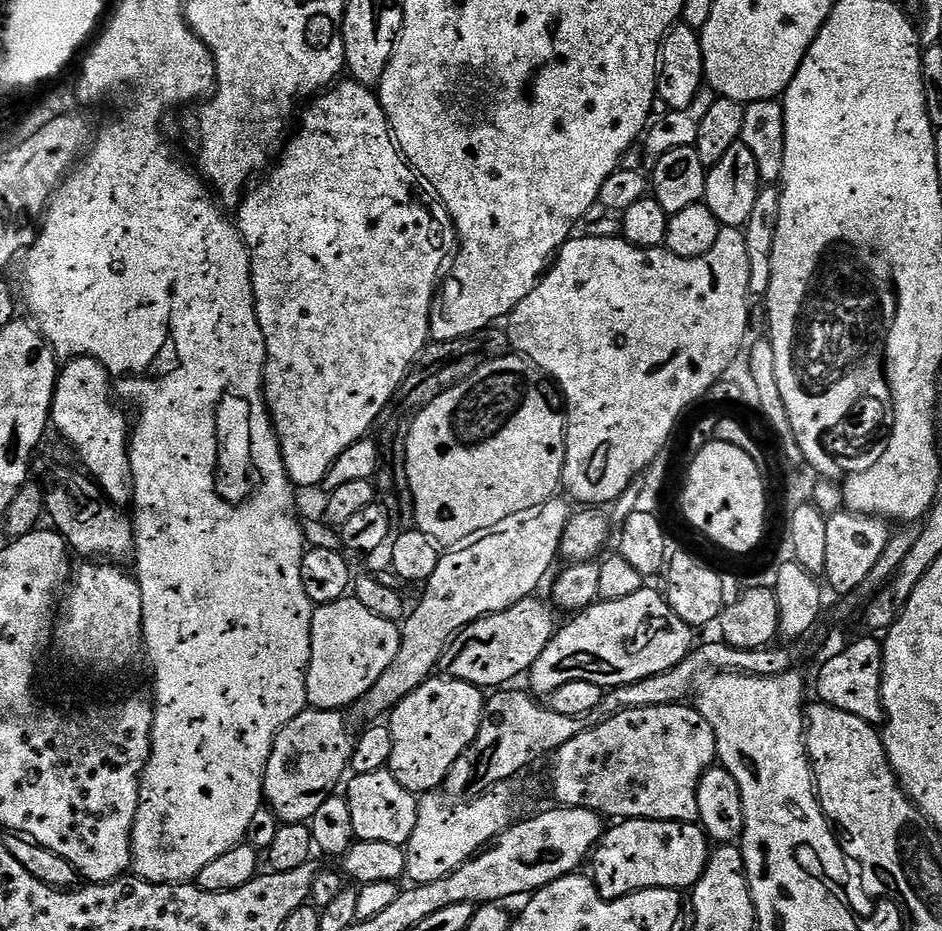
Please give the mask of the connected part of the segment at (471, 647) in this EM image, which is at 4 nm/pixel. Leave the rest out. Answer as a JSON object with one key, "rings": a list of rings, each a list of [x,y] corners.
{"rings":[[[529,598],[513,604],[505,612],[483,616],[474,623],[467,624],[448,644],[448,649],[440,657],[439,667],[445,668],[454,680],[464,680],[481,690],[496,690],[508,686],[515,676],[529,671],[532,663],[540,657],[542,650],[552,640],[558,623],[552,617],[551,603],[543,604],[537,598]]]}

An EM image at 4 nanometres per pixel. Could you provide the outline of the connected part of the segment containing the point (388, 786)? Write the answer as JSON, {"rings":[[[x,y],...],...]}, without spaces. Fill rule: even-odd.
{"rings":[[[388,770],[361,776],[353,775],[351,779],[347,781],[349,784],[346,799],[350,806],[350,818],[354,822],[356,840],[407,845],[416,825],[417,797],[413,793],[407,792]]]}

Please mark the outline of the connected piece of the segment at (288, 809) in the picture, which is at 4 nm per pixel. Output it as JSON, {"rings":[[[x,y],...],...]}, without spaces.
{"rings":[[[309,707],[298,713],[276,736],[264,768],[264,786],[268,790],[276,788],[274,809],[281,821],[289,824],[311,821],[318,806],[322,806],[324,799],[335,789],[332,787],[345,779],[344,771],[347,773],[350,768],[354,736],[348,733],[344,715],[340,710]]]}

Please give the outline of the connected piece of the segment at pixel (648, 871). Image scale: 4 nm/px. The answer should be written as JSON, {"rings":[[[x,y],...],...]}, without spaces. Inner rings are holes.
{"rings":[[[625,819],[623,822],[613,824],[616,825],[613,828],[611,825],[600,837],[600,842],[596,845],[594,855],[590,860],[590,865],[592,864],[591,879],[595,883],[596,891],[605,900],[619,900],[629,892],[646,888],[688,890],[700,881],[700,875],[704,872],[710,855],[710,847],[708,848],[710,840],[703,828],[695,823],[681,824],[674,820]]]}

